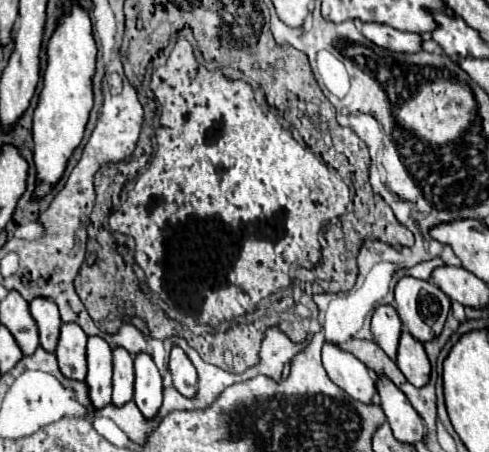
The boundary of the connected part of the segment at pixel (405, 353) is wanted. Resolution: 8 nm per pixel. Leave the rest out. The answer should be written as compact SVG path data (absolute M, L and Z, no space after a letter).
M402 332L400 336L396 364L400 364L400 370L406 380L418 388L430 380L430 362L424 352L424 346L408 332Z

